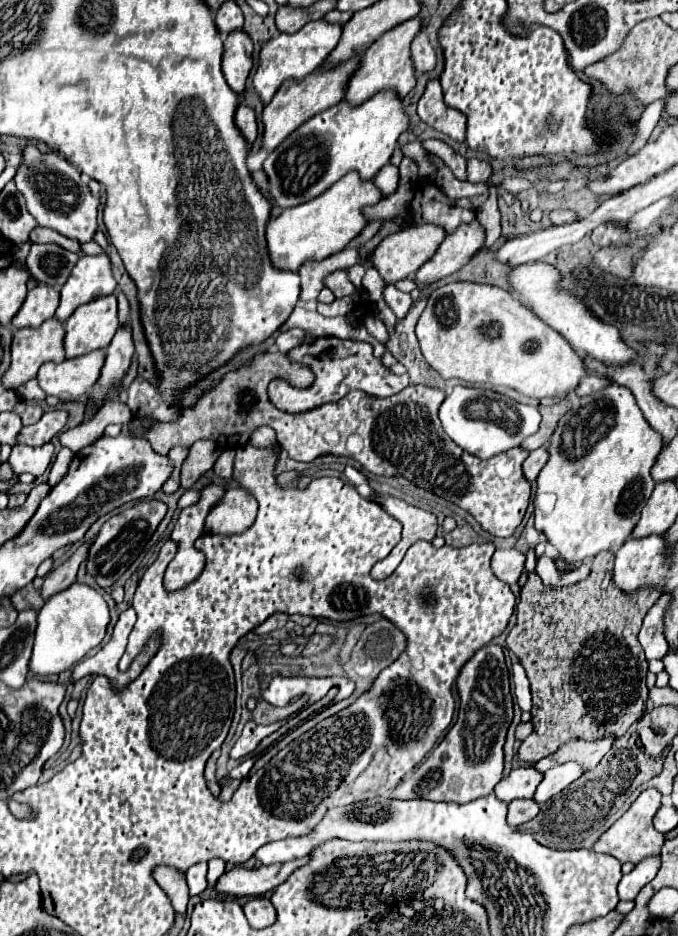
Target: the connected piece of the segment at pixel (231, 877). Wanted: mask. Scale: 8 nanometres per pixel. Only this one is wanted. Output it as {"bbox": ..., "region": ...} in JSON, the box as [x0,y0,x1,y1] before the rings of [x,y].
{"bbox":[215,860,305,896],"region":[[[295,860],[287,864],[271,864],[271,866],[259,866],[257,870],[247,870],[243,866],[235,866],[233,870],[225,872],[217,884],[215,890],[221,894],[231,894],[231,896],[263,896],[265,892],[277,888],[287,876],[303,866],[305,860]]]}

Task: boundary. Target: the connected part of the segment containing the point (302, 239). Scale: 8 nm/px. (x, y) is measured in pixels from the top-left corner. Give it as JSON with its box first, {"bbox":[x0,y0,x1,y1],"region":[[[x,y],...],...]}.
{"bbox":[265,172,381,272],"region":[[[351,172],[323,192],[323,196],[317,196],[307,204],[299,204],[299,208],[283,210],[277,218],[269,220],[265,232],[271,264],[277,270],[297,272],[307,260],[323,260],[343,250],[367,224],[361,208],[379,202],[379,198],[381,192],[373,182],[361,182],[359,176]]]}

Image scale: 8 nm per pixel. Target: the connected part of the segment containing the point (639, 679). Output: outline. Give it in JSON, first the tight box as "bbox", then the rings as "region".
{"bbox":[507,552,661,764],"region":[[[601,552],[599,556],[595,556],[593,564],[591,564],[591,574],[583,580],[583,582],[577,582],[573,586],[565,586],[565,588],[547,588],[537,574],[529,574],[529,580],[527,584],[521,588],[521,600],[517,604],[517,624],[515,628],[507,634],[507,648],[511,652],[517,654],[519,662],[523,664],[525,672],[527,672],[527,678],[531,682],[531,692],[533,692],[533,708],[531,708],[531,722],[535,722],[535,730],[529,738],[525,738],[519,746],[519,752],[517,756],[523,760],[523,762],[529,762],[529,764],[535,764],[537,760],[557,752],[565,742],[569,740],[597,740],[597,738],[605,738],[605,736],[613,736],[613,738],[619,738],[623,734],[627,734],[627,730],[631,728],[633,722],[637,722],[643,712],[645,712],[645,700],[647,700],[647,684],[645,684],[645,674],[647,674],[647,660],[645,660],[645,654],[643,654],[643,648],[637,640],[637,634],[641,630],[641,622],[645,618],[645,614],[649,612],[649,608],[655,604],[655,600],[661,596],[661,592],[635,592],[631,596],[627,596],[625,592],[619,592],[619,588],[615,588],[613,580],[611,580],[611,568],[613,568],[613,560],[615,560],[615,554],[613,552]]]}

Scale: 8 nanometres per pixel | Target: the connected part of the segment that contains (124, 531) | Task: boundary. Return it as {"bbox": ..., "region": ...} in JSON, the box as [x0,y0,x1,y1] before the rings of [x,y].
{"bbox":[85,500,165,604],"region":[[[143,500],[139,504],[135,504],[133,508],[127,508],[123,512],[119,512],[117,516],[109,518],[97,538],[93,540],[91,548],[89,548],[89,554],[87,554],[87,560],[85,560],[85,566],[87,566],[87,574],[91,574],[99,586],[103,586],[114,601],[118,604],[121,600],[124,600],[124,588],[117,587],[111,591],[111,584],[115,580],[119,580],[119,576],[131,566],[131,562],[139,556],[139,552],[145,548],[147,540],[153,536],[155,528],[159,526],[159,522],[163,520],[165,516],[165,504],[161,500]]]}

